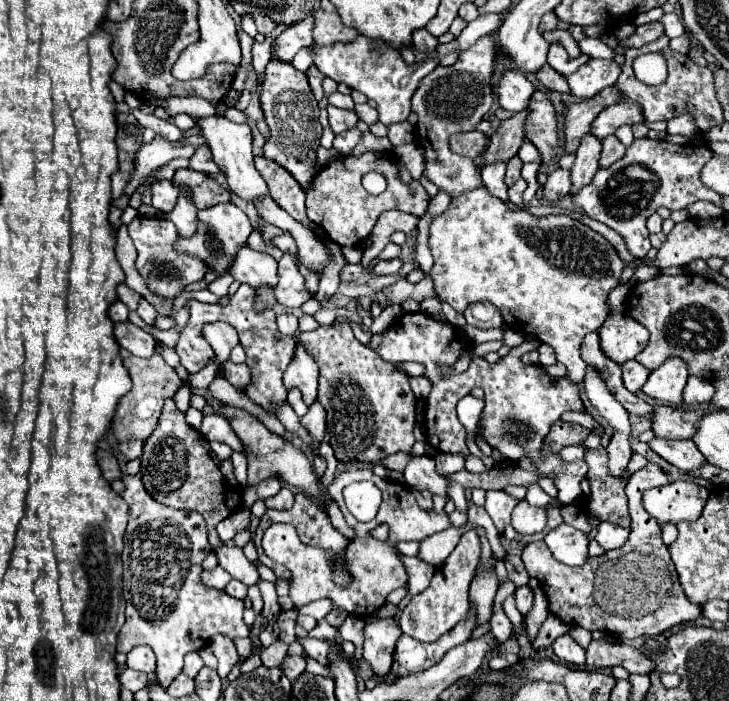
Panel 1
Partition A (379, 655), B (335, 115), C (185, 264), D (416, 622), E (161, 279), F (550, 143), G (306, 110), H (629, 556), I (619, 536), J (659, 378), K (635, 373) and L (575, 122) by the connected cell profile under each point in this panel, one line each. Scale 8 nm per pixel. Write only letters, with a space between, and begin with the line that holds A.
A
B
C E
D
F
G
H
I
J
K
L

